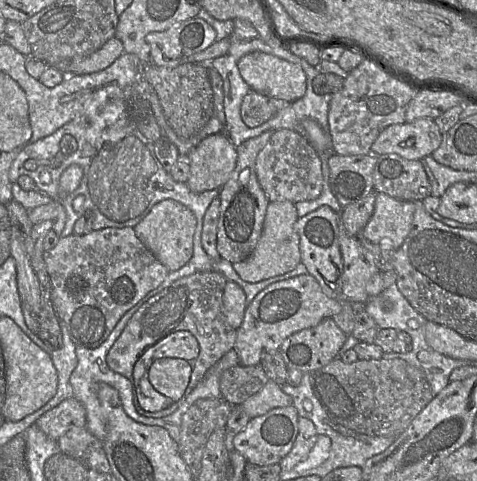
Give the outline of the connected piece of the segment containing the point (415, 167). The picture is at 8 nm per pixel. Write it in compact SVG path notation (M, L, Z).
M395 153L377 156L373 186L376 192L408 201L422 201L432 190L422 161L407 160Z

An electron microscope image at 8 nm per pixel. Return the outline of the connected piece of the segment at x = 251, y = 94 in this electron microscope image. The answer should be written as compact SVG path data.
M251 89L243 99L240 114L243 122L248 127L254 128L268 121L291 103L262 95Z

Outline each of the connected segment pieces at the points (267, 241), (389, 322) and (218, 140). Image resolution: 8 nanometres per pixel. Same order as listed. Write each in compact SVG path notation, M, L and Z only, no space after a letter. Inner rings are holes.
M288 200L269 202L257 246L245 260L232 264L244 281L256 283L285 274L301 262L300 237L295 230L298 218L295 203Z
M396 282L384 289L380 295L370 297L365 304L365 311L380 329L393 328L405 332L406 328L411 330L408 325L410 319L419 319L419 312L403 296Z
M224 132L207 136L186 156L190 176L186 182L194 193L220 189L236 167L237 147Z

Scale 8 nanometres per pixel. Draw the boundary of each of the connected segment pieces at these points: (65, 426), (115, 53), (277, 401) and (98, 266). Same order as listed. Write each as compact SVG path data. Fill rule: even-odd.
M70 397L45 412L35 424L49 438L57 441L75 427L86 427L86 410L81 402Z
M115 36L100 49L84 58L74 58L65 68L65 76L91 74L106 69L124 53L122 42Z
M268 380L256 394L246 399L240 406L252 419L268 411L293 404L293 399L276 382Z
M133 227L60 237L56 246L44 251L43 259L51 280L50 301L59 320L66 324L75 346L90 349L99 347L122 316L169 273L137 238Z

